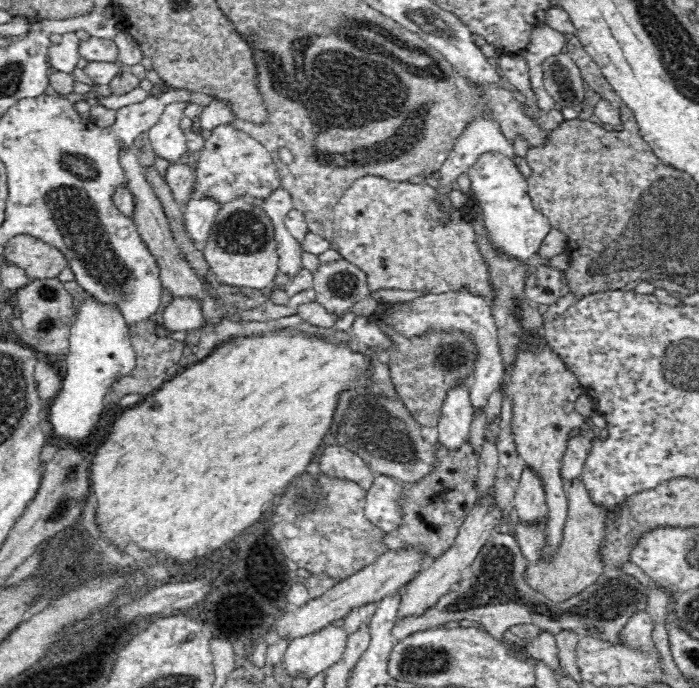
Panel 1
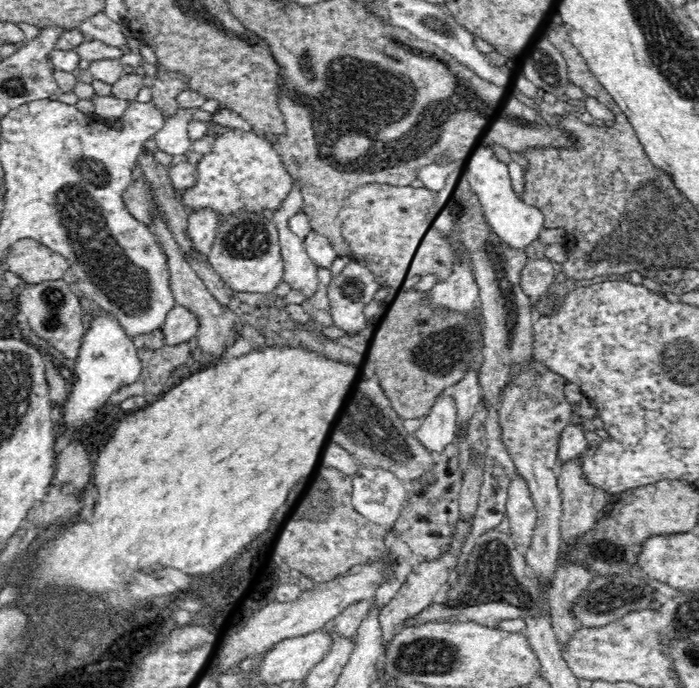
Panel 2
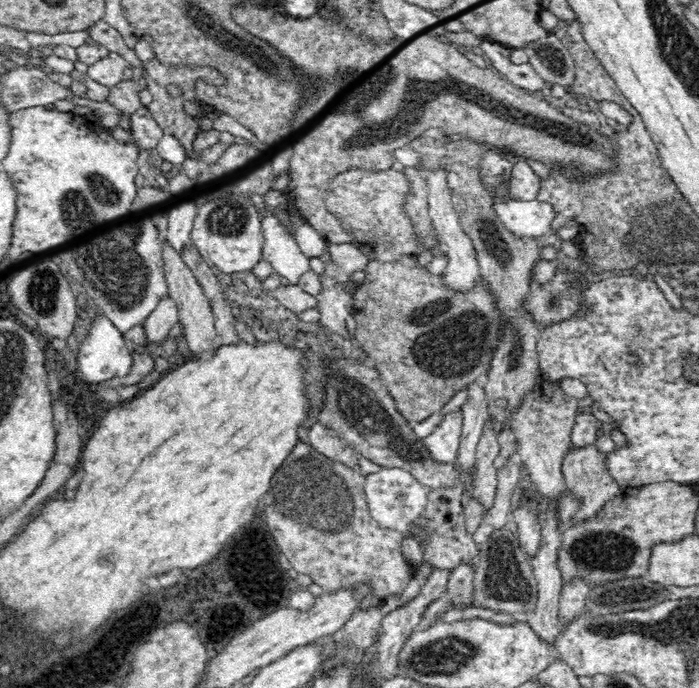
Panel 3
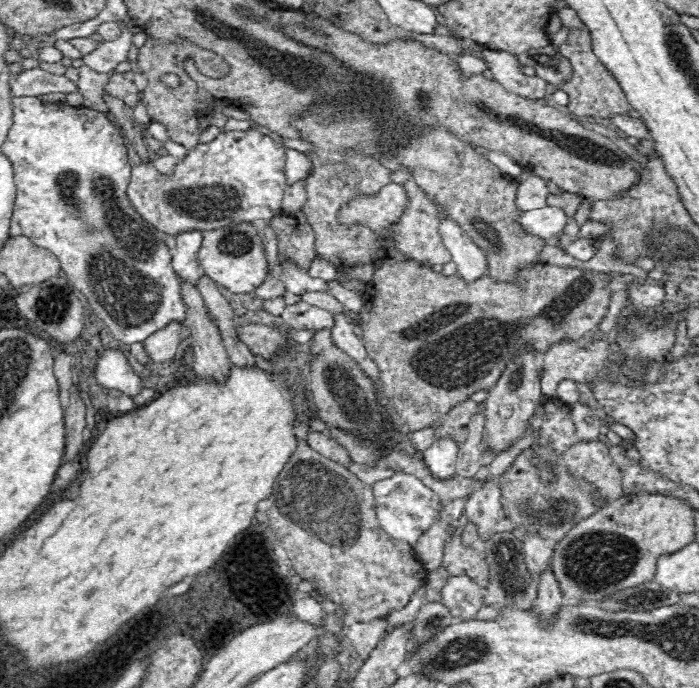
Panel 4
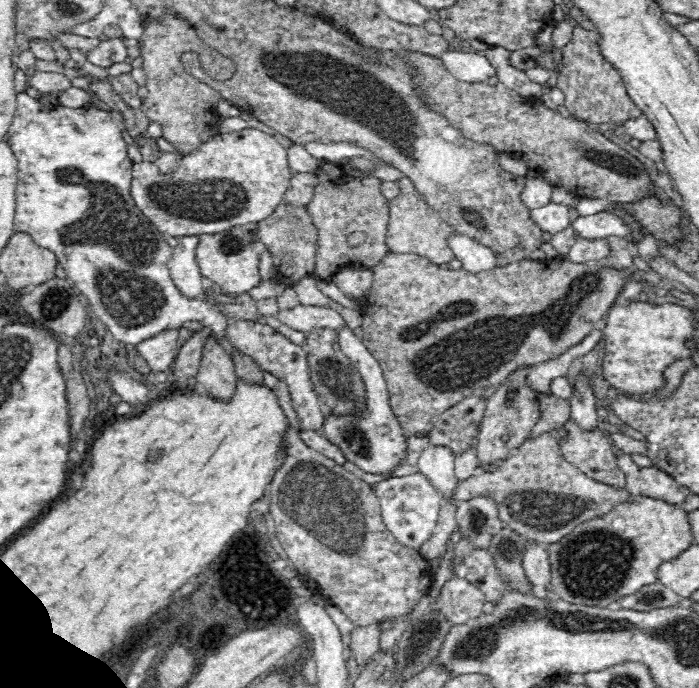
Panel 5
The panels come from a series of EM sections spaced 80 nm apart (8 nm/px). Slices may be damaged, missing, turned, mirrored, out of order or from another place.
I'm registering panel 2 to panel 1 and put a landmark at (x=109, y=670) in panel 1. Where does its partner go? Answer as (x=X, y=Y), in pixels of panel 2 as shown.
(x=120, y=676)

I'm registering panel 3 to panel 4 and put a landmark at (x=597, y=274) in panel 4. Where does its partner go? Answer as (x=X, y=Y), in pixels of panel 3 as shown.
(x=594, y=268)

